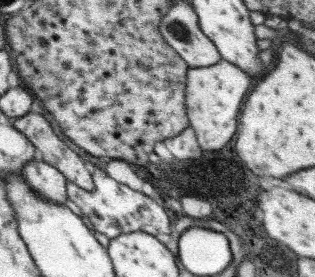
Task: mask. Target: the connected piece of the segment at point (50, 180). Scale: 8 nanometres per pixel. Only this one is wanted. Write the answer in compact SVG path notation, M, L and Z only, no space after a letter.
M31 159L25 163L20 172L22 178L38 196L47 201L64 205L67 198L67 181L58 169L48 163Z

